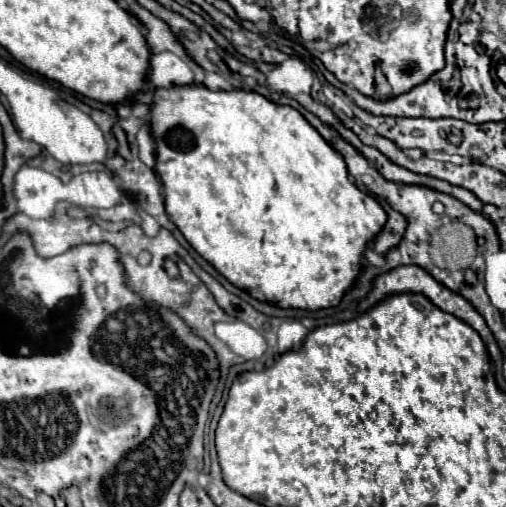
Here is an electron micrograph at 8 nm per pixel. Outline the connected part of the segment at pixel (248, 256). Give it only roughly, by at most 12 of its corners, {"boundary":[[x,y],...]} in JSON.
{"boundary":[[159,88],[165,208],[233,286],[337,306],[387,214],[291,106]]}

